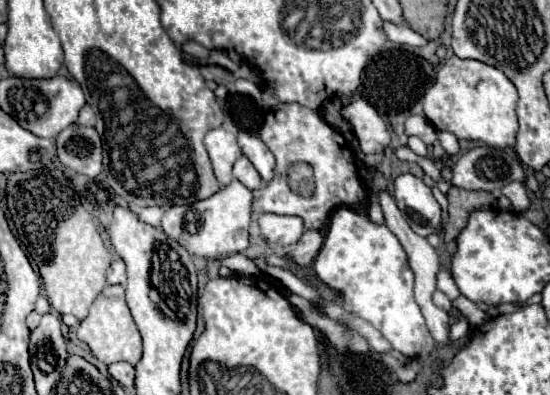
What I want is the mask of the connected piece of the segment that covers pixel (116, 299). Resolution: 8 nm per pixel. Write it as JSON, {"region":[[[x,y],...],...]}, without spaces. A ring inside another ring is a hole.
{"region":[[[107,285],[99,293],[99,297],[93,301],[89,309],[89,315],[79,323],[77,339],[87,343],[91,353],[107,365],[117,363],[117,361],[127,361],[135,365],[141,359],[141,335],[125,303],[125,289],[121,285]]]}

